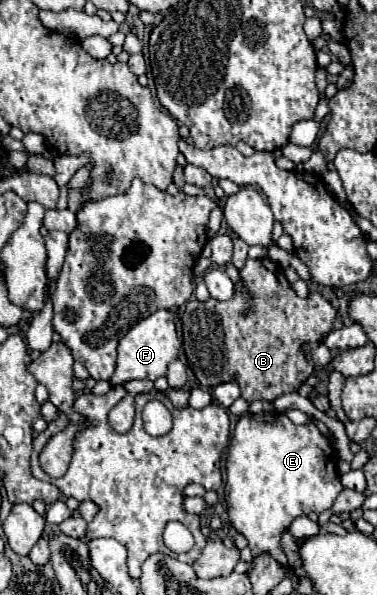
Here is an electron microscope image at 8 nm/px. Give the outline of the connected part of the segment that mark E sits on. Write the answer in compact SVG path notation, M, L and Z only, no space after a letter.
M282 413L268 415L244 415L236 423L230 447L226 453L226 483L228 483L228 517L232 527L248 539L252 555L272 555L280 565L288 565L286 553L280 547L282 533L290 527L292 519L308 513L322 513L332 507L334 499L342 491L338 471L334 471L334 447L322 437L316 425L294 425Z

